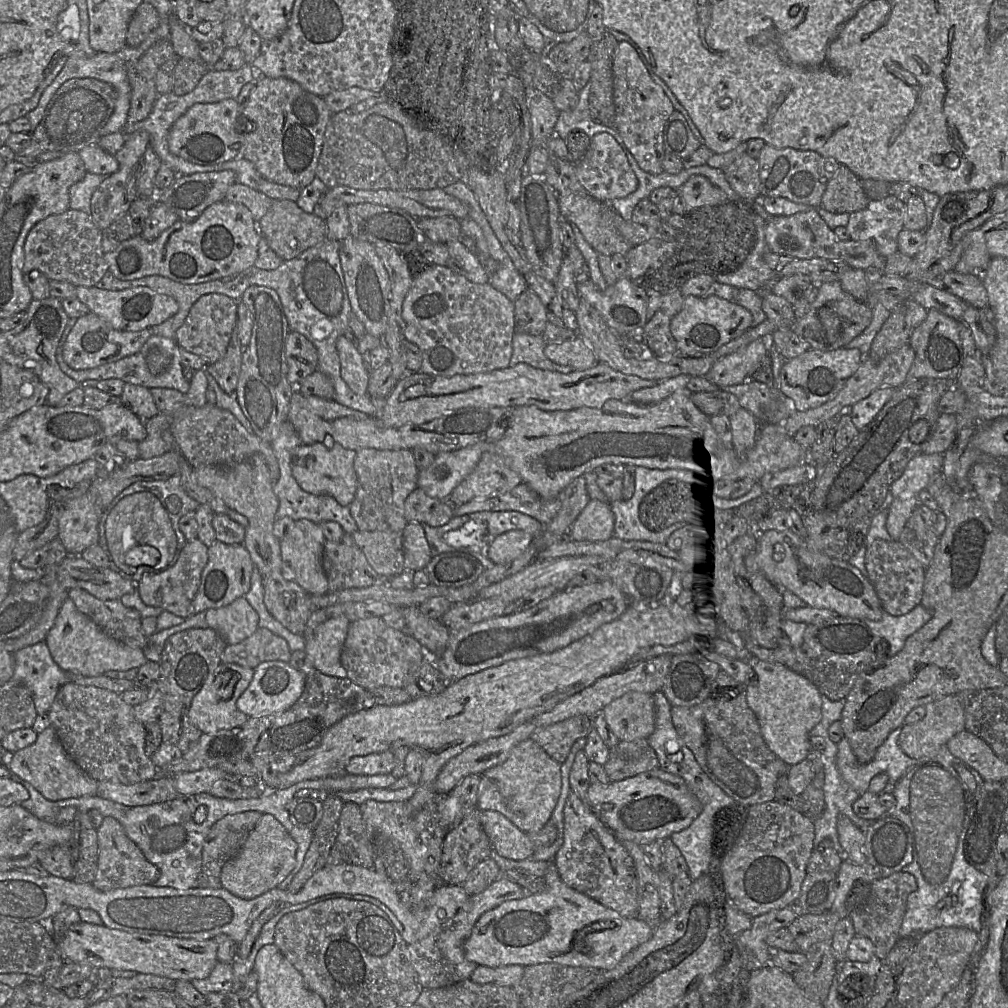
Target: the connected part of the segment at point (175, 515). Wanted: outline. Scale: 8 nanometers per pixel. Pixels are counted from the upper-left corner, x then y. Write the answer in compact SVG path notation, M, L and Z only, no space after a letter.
M179 474L128 486L105 509L99 523L98 544L109 559L109 567L137 582L146 573L164 571L168 563L177 560L187 542L179 528L180 518L199 505L183 490Z

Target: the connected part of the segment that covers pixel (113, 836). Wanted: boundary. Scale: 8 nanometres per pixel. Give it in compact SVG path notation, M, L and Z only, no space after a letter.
M104 817L97 829L98 861L97 871L92 885L99 891L138 885L153 885L160 877L160 870L149 862L139 847L127 836L123 826L113 817Z

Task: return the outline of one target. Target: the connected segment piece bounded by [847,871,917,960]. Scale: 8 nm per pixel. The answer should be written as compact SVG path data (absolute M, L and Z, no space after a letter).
M897 872L892 875L874 881L870 887L870 894L863 905L849 912L853 921L855 933L870 939L875 946L875 956L883 960L892 950L896 941L900 938L900 929L905 916L907 898L917 890L915 877L907 872Z

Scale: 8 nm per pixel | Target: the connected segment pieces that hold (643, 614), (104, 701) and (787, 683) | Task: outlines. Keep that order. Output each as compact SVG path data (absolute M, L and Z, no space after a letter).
M673 597L649 608L628 607L618 618L601 625L592 633L564 648L509 660L499 666L467 675L462 679L451 681L446 689L437 695L411 699L400 705L375 705L350 714L331 726L318 746L302 751L296 756L293 767L278 776L276 790L285 789L304 780L347 774L346 766L350 759L356 756L385 751L393 753L400 747L407 747L422 756L421 779L415 794L408 800L415 811L420 811L438 795L435 782L442 768L469 746L506 735L520 724L552 710L558 703L591 686L599 678L622 670L630 664L638 663L634 662L634 657L644 648L654 645L671 646L703 633L735 633L718 615L715 608L713 613L686 613L675 604Z
M73 682L64 684L58 691L48 712L51 726L67 754L97 782L109 781L132 785L153 780L160 775L151 757L145 753L145 729L133 712L134 708L115 692L96 686L83 686Z
M753 657L748 661L754 670L754 678L746 685L747 702L755 713L763 738L768 747L789 766L796 765L808 757L812 745L811 730L822 718L822 694L806 677L778 662L768 662Z

